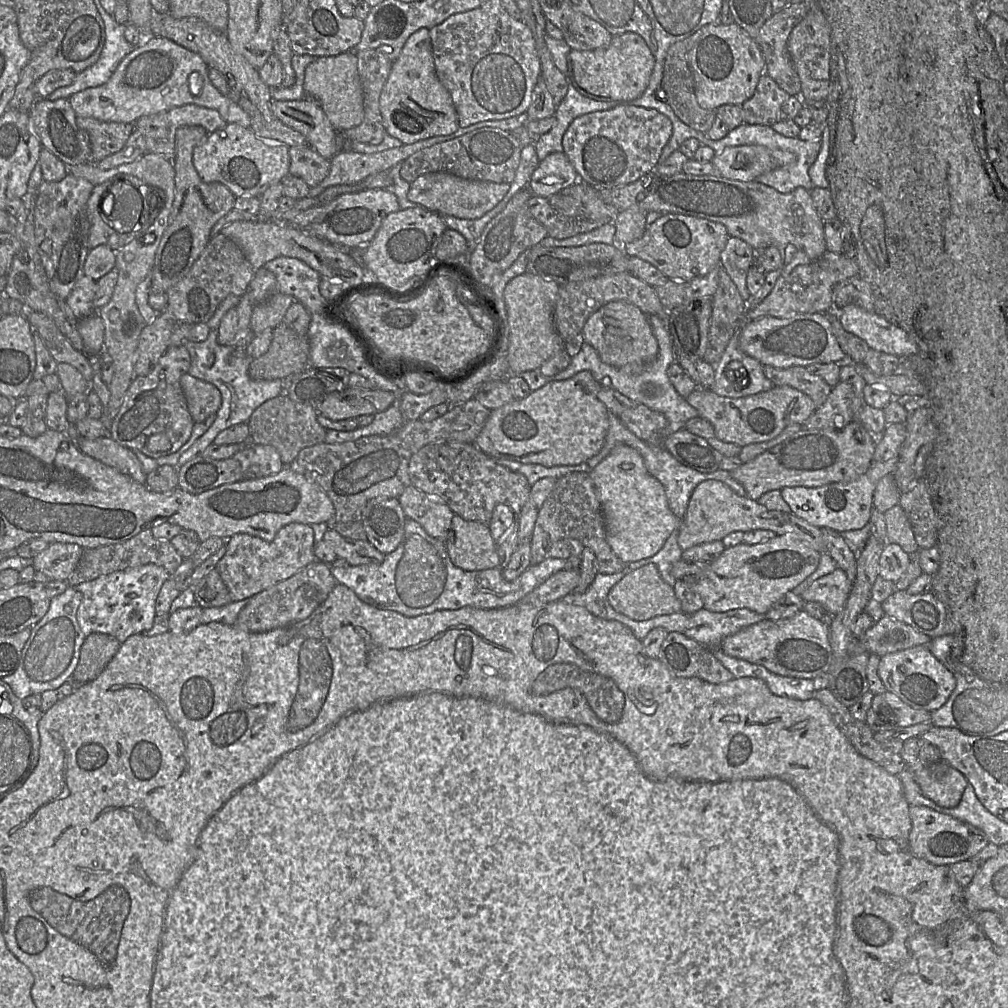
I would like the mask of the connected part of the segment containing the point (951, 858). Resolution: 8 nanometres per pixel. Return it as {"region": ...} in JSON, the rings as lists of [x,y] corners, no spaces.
{"region":[[[911,806],[910,817],[909,845],[911,852],[916,857],[934,865],[950,866],[961,861],[970,860],[989,843],[982,830],[925,806]]]}

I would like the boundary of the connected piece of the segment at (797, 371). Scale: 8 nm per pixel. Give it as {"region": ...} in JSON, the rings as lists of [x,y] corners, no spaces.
{"region":[[[763,366],[763,372],[774,386],[789,386],[806,394],[817,408],[825,403],[831,392],[831,387],[821,377],[809,373],[806,367],[777,369]]]}

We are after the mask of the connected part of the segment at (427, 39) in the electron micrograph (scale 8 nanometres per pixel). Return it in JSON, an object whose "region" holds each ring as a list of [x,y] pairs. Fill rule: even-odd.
{"region":[[[420,28],[406,41],[400,55],[393,63],[391,72],[382,89],[380,110],[387,132],[402,141],[403,144],[412,144],[434,136],[452,134],[460,127],[452,96],[436,73],[430,29]],[[408,116],[415,118],[419,126],[414,126],[406,121],[405,119]],[[406,125],[418,129],[413,130]]]}

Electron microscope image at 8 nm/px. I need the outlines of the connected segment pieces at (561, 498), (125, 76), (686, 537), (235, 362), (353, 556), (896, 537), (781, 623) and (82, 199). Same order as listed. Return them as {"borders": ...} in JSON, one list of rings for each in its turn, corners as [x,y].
{"borders":[[[[571,472],[558,479],[538,513],[531,538],[531,565],[550,557],[549,550],[554,543],[569,538],[579,540],[593,551],[600,573],[614,574],[626,568],[626,564],[617,557],[606,540],[601,504],[589,473]]],[[[145,37],[142,45],[135,47],[121,61],[106,83],[79,91],[69,99],[77,117],[95,118],[101,121],[135,123],[143,116],[164,112],[187,104],[196,104],[205,108],[215,109],[226,123],[237,123],[246,128],[251,127],[250,116],[231,97],[223,95],[212,84],[209,78],[209,66],[203,58],[165,37]]],[[[705,481],[696,487],[680,524],[678,544],[685,551],[704,543],[723,541],[725,537],[736,532],[747,533],[754,530],[770,530],[779,536],[795,536],[819,553],[827,553],[820,528],[809,524],[792,512],[768,510],[758,501],[740,497],[729,486],[720,481]]],[[[227,296],[219,304],[212,318],[207,322],[208,326],[211,328],[207,339],[202,342],[192,342],[189,340],[184,344],[189,351],[191,359],[188,373],[215,385],[221,393],[221,406],[216,413],[213,424],[181,455],[178,463],[173,466],[178,470],[190,459],[199,455],[208,445],[212,444],[221,431],[232,425],[247,423],[257,407],[265,401],[285,392],[284,380],[252,380],[248,375],[248,368],[254,359],[248,355],[246,357],[233,356],[232,353],[235,352],[235,350],[233,350],[230,345],[218,343],[217,328],[219,327],[220,321],[225,313],[235,307],[239,301],[239,296]]],[[[332,528],[327,529],[323,540],[332,546],[339,558],[343,558],[352,566],[380,564],[385,558],[385,555],[368,540],[353,540],[342,536]]],[[[895,505],[884,514],[886,524],[886,540],[898,544],[910,556],[920,550],[910,522],[900,505]]],[[[805,611],[790,618],[772,621],[763,619],[724,638],[718,648],[725,654],[765,667],[786,677],[814,679],[829,672],[833,663],[829,621],[821,621]]],[[[68,173],[57,182],[42,181],[37,189],[34,209],[35,238],[44,266],[50,290],[65,300],[77,281],[85,274],[84,264],[89,253],[88,236],[90,222],[87,201],[94,184],[85,178]]]]}

